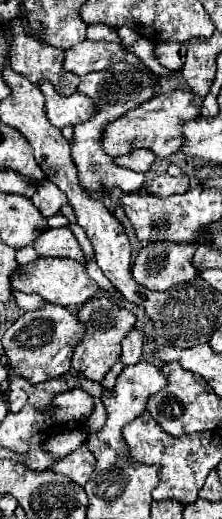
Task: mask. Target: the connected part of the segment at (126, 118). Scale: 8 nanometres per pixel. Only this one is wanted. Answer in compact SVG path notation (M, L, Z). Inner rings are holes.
M174 90L156 98L150 98L148 102L136 106L134 110L128 110L122 118L110 122L104 132L102 132L102 146L104 152L112 158L124 156L136 148L146 148L152 150L158 158L168 158L170 154L178 152L182 146L182 126L184 122L196 118L200 114L200 104L202 100L196 98L192 92L184 90Z

